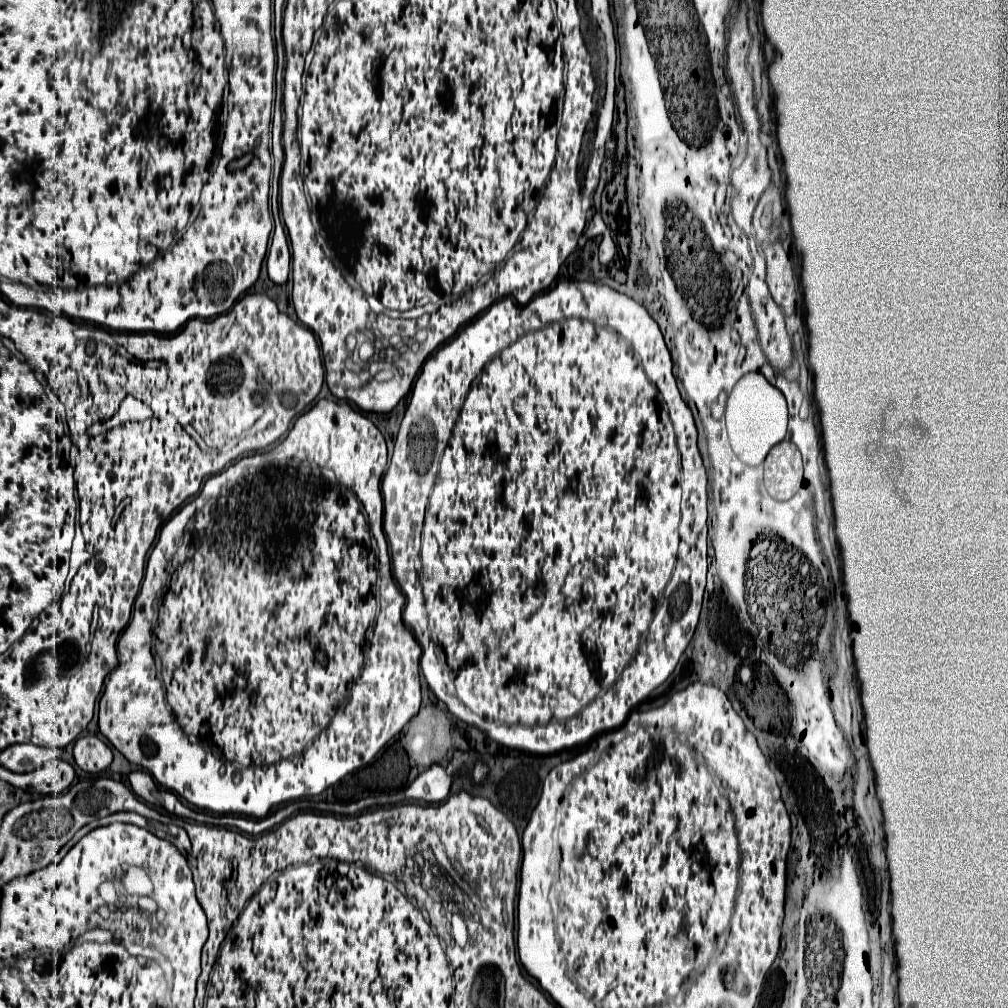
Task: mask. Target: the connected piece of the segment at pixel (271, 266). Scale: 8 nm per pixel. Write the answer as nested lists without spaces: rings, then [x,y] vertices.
[[[277,221],[275,231],[273,231],[273,239],[271,239],[271,247],[269,247],[269,255],[267,255],[269,279],[271,279],[273,283],[277,283],[277,285],[283,285],[283,283],[287,281],[289,267],[291,267],[291,253],[289,253],[285,229],[283,229],[283,225]]]

